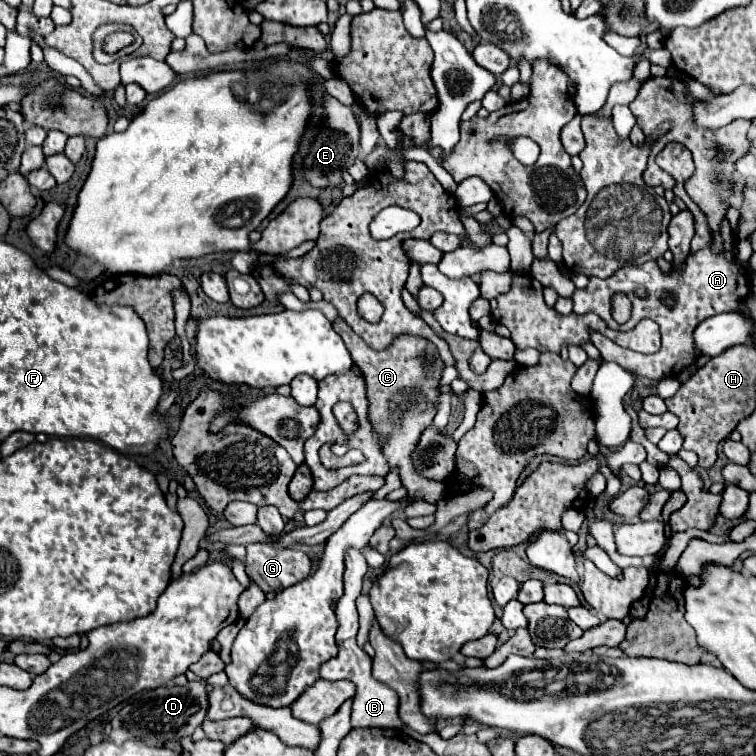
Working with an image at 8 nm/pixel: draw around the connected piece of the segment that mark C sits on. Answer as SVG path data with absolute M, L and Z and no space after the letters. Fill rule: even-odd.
M338 316L332 322L336 334L344 340L352 362L360 368L362 378L366 382L368 394L368 418L372 430L380 434L380 446L384 446L384 458L388 458L388 468L398 468L398 476L408 494L416 494L426 490L430 482L424 476L418 476L412 466L412 450L420 440L424 428L428 428L438 412L438 396L440 396L440 378L444 370L444 362L432 342L426 338L416 338L412 334L400 334L394 338L392 346L386 350L372 350L356 332L346 326L346 322Z

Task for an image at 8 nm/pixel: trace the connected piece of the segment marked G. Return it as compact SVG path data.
M248 544L246 550L246 574L264 592L280 592L308 578L312 570L310 558L298 548L272 548L268 544Z

